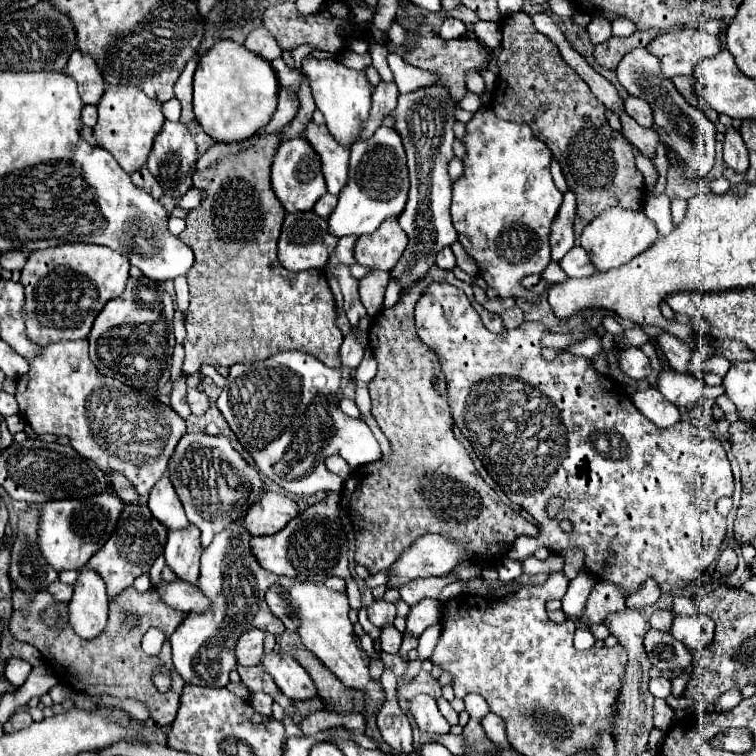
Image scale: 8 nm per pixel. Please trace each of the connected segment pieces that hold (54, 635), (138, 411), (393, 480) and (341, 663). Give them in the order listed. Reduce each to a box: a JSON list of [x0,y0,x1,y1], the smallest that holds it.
[[9,585,185,725],[15,339,185,505],[341,267,539,575],[287,583,384,742]]

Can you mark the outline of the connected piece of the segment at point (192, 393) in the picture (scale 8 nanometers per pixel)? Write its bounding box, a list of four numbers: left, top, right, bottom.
[187,389,209,415]

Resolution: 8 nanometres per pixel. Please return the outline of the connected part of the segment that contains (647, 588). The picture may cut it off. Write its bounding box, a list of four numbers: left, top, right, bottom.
[627,579,661,607]

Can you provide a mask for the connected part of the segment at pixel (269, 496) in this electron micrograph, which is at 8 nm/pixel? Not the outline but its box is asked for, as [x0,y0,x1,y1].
[245,491,299,535]

